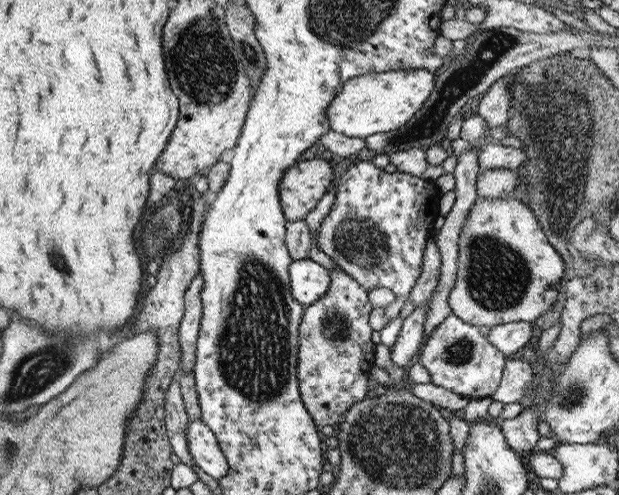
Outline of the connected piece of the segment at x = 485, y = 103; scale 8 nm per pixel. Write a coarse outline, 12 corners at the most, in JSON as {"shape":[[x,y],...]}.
{"shape":[[504,76],[484,93],[478,113],[487,127],[506,124],[510,115],[509,84]]}

